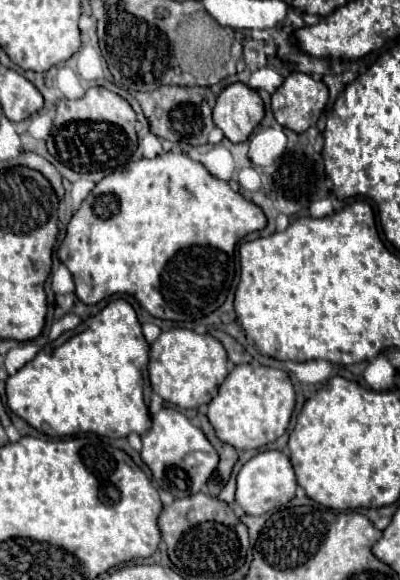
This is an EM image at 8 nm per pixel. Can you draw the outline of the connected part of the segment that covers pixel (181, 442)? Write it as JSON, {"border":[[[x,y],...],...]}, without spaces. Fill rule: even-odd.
{"border":[[[163,408],[153,414],[153,426],[147,434],[141,436],[141,440],[141,458],[153,474],[153,484],[159,490],[169,492],[173,498],[197,494],[219,462],[219,456],[205,434],[195,428],[179,410],[173,408]]]}

